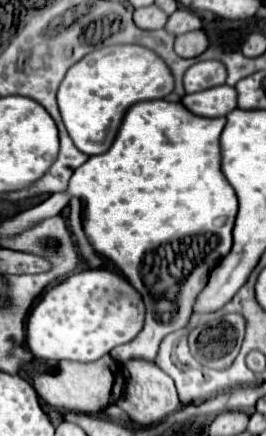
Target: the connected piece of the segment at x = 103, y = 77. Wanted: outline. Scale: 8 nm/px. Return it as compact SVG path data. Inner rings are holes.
M113 45L95 49L75 63L59 87L57 101L75 147L85 155L99 155L111 147L123 115L131 105L147 99L163 99L173 87L173 75L157 53L141 45Z

